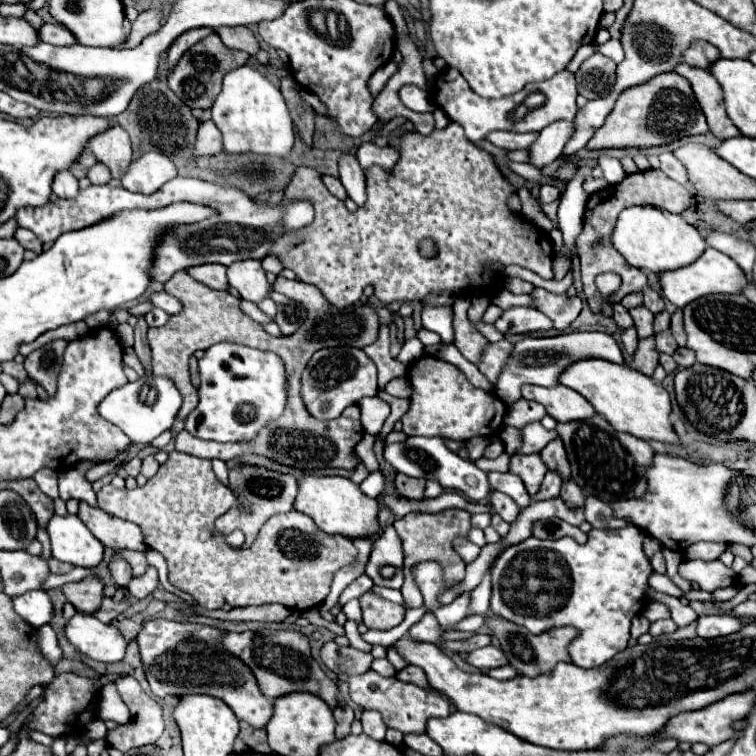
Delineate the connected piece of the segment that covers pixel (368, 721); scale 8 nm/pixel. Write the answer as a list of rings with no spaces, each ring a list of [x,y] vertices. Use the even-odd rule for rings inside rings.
[[[364,711],[362,717],[360,717],[360,721],[362,721],[362,729],[364,729],[364,733],[366,733],[368,737],[380,739],[380,741],[384,739],[388,727],[384,725],[380,713],[376,713],[376,711]]]

